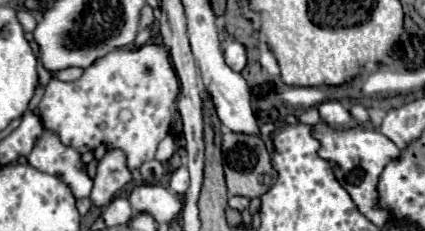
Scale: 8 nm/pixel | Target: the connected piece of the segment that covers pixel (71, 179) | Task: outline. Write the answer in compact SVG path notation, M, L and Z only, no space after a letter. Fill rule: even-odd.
M44 129L44 133L38 137L34 149L26 159L32 167L60 177L70 187L76 199L90 195L92 179L86 173L82 155L72 147L64 147L58 135L50 129Z

